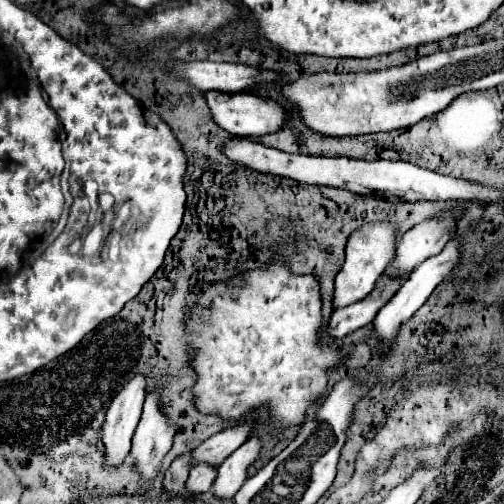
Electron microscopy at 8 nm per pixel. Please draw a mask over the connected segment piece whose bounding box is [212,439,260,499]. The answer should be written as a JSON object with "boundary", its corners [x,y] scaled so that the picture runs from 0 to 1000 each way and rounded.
{"boundary":[[[492,871],[480,887],[472,887],[429,935],[429,950],[421,958],[421,978],[433,990],[460,990],[468,974],[488,954],[488,931],[512,907],[516,875]]]}

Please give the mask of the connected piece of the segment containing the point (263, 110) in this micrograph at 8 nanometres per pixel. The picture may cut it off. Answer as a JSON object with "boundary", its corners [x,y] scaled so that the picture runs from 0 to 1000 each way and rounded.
{"boundary":[[[413,181],[409,185],[413,212],[429,236],[429,244],[460,268],[476,272],[520,272],[540,260],[552,260],[567,248],[575,220],[560,212],[552,200],[532,192],[512,192],[504,185],[444,185],[444,181]]]}

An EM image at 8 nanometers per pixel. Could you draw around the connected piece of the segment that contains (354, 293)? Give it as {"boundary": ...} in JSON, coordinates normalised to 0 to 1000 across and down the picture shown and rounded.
{"boundary":[[[742,438],[698,458],[687,482],[687,518],[679,538],[667,546],[667,577],[663,577],[663,609],[687,609],[690,601],[706,601],[706,593],[722,593],[734,585],[738,569],[754,554],[754,546],[770,534],[786,506],[790,486],[790,446],[778,438]]]}

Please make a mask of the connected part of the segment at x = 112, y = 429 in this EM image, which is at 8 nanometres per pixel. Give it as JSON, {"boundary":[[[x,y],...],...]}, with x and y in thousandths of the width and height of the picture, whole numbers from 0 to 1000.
{"boundary":[[[262,748],[258,760],[246,764],[246,776],[230,784],[210,819],[210,835],[202,847],[202,879],[214,927],[238,927],[258,895],[258,871],[282,823],[282,800],[290,788],[286,772],[286,752]]]}

